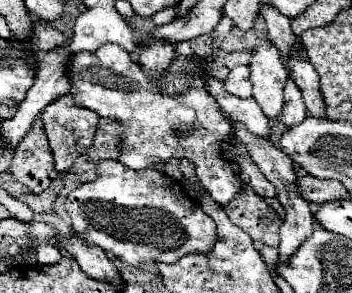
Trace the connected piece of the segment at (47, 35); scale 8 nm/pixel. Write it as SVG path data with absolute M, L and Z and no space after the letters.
M34 23L34 37L32 43L42 51L52 51L60 45L64 45L64 35L44 23Z

